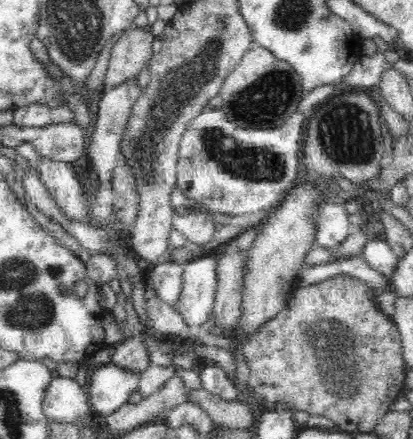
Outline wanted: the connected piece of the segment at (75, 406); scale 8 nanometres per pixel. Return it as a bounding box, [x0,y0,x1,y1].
[43,377,89,423]

